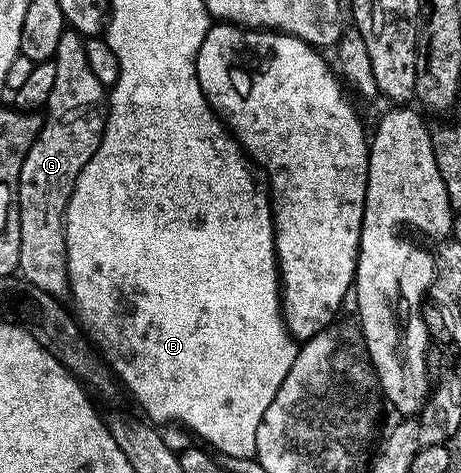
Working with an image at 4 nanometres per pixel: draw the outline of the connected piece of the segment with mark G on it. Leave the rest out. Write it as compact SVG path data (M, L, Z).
M63 31L52 62L56 69L56 85L44 108L42 132L32 149L28 149L18 178L18 271L21 278L44 293L62 297L70 286L66 268L66 221L72 189L102 140L106 128L108 91L100 81L96 81L96 73L92 73L88 65L83 36L77 31Z

